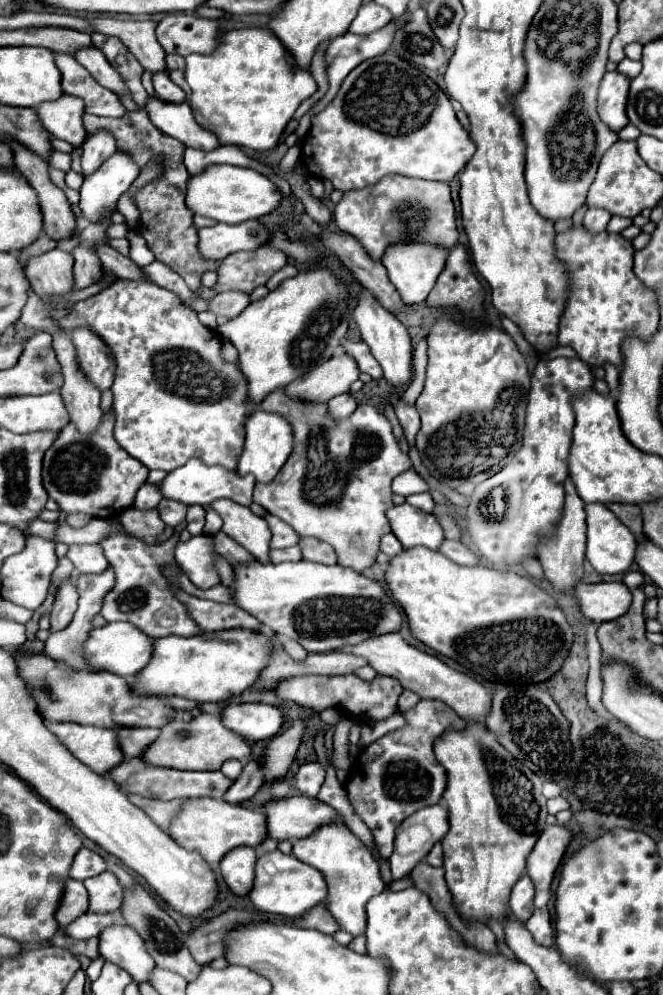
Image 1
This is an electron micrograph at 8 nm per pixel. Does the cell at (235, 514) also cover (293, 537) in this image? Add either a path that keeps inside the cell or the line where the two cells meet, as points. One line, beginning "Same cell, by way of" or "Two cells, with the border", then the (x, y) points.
Two cells, with the border (263, 517), (266, 520), (266, 523), (268, 524), (269, 532), (271, 532), (272, 534), (271, 550)

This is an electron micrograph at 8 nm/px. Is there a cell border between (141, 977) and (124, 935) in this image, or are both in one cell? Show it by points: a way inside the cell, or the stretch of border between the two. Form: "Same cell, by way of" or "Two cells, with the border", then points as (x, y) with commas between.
Same cell, by way of (132, 956)

